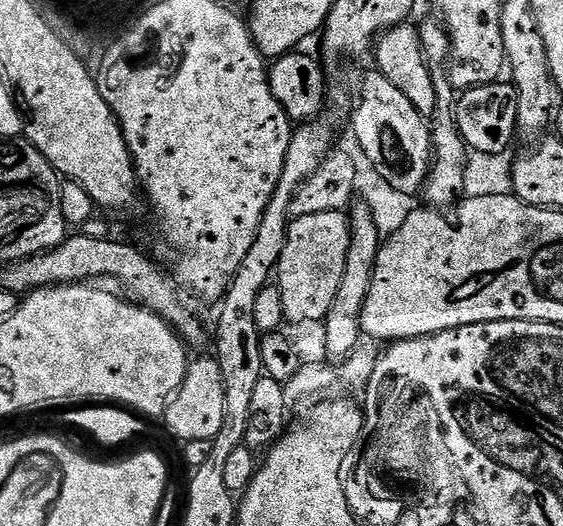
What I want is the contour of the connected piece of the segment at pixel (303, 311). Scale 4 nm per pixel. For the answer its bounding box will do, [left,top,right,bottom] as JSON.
[274,211,352,323]

